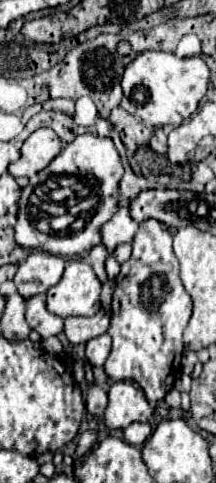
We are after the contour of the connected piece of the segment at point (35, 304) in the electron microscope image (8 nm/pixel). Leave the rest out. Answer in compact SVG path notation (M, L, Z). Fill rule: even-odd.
M45 295L29 297L25 303L27 303L27 311L25 311L27 323L43 339L51 337L51 335L57 335L57 333L63 331L63 319L59 315L53 315L53 313L47 311L47 307L45 307Z

